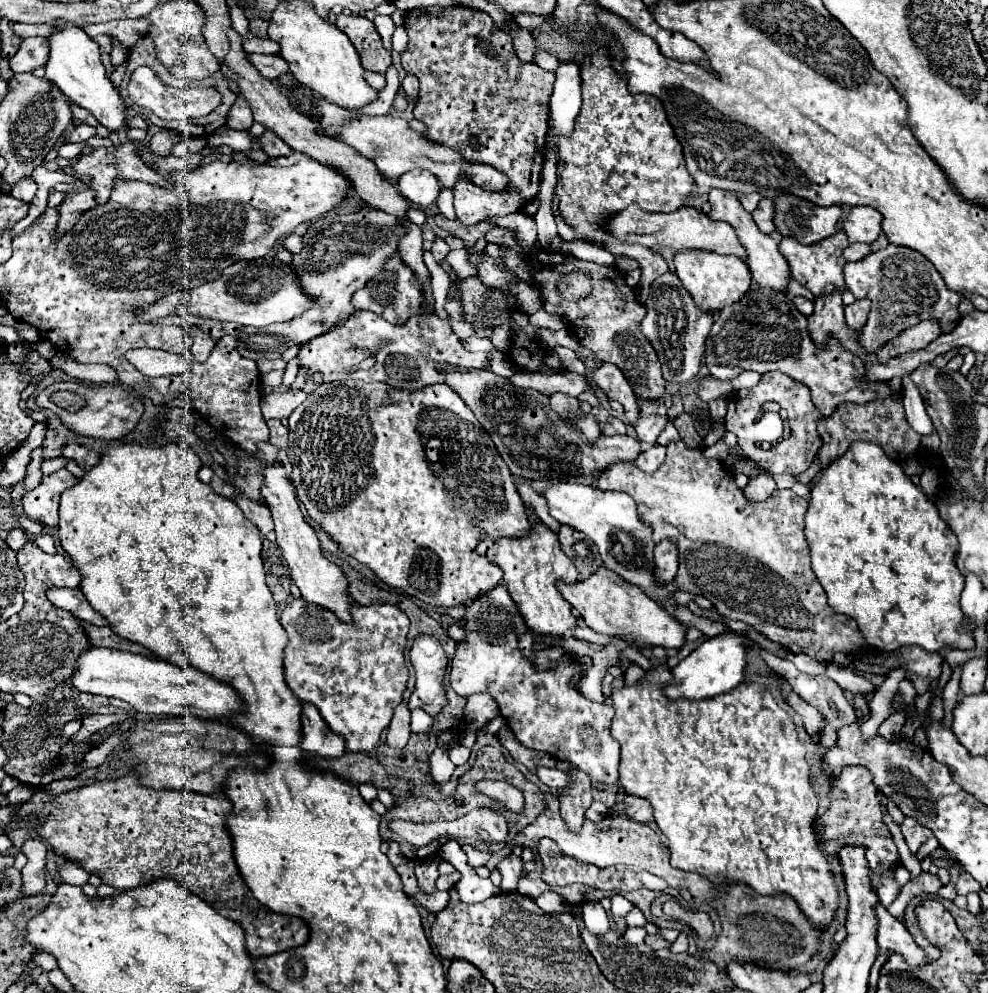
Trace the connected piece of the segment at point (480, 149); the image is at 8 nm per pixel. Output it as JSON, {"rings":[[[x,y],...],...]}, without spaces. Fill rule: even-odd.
{"rings":[[[425,7],[425,9],[415,9],[415,11],[407,11],[405,17],[403,17],[403,23],[405,23],[405,31],[409,35],[409,43],[407,43],[407,49],[401,53],[401,65],[407,73],[413,73],[419,83],[421,83],[421,91],[419,91],[419,101],[413,109],[415,113],[415,119],[423,121],[427,125],[427,137],[439,145],[445,145],[445,147],[451,147],[455,151],[459,151],[465,159],[473,159],[473,161],[483,161],[483,163],[491,163],[495,169],[503,171],[511,183],[513,183],[513,191],[511,195],[507,193],[495,193],[495,191],[483,191],[481,187],[475,187],[473,183],[463,183],[463,181],[457,181],[453,193],[455,193],[455,211],[457,211],[457,217],[463,225],[477,225],[489,217],[503,217],[503,215],[509,215],[509,213],[515,213],[519,211],[519,207],[527,201],[527,199],[533,199],[537,193],[539,193],[539,185],[541,185],[541,167],[543,167],[543,161],[545,161],[545,151],[547,151],[547,143],[545,143],[545,137],[547,137],[547,121],[549,121],[549,97],[551,97],[551,91],[553,91],[553,81],[555,81],[555,73],[549,73],[549,71],[543,71],[539,65],[535,63],[523,63],[517,59],[515,55],[515,49],[513,49],[513,43],[511,43],[511,37],[497,29],[491,21],[491,17],[483,11],[475,11],[475,9],[467,9],[467,7]],[[471,137],[477,139],[477,145],[471,143]]]}

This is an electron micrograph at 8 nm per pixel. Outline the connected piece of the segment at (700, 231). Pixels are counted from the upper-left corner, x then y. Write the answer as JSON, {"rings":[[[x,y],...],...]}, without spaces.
{"rings":[[[631,205],[623,209],[619,215],[611,215],[611,219],[603,225],[605,231],[609,231],[613,237],[625,243],[639,243],[651,251],[661,249],[673,249],[673,251],[713,251],[719,255],[737,255],[739,259],[745,259],[745,249],[741,247],[735,229],[727,223],[715,223],[711,221],[703,211],[695,211],[693,207],[681,207],[673,213],[645,213],[639,207]]]}

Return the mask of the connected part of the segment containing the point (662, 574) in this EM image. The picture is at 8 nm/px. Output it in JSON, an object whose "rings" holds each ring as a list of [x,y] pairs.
{"rings":[[[665,539],[655,547],[653,553],[655,559],[655,577],[659,579],[659,583],[671,583],[673,577],[677,575],[677,547],[673,541]]]}

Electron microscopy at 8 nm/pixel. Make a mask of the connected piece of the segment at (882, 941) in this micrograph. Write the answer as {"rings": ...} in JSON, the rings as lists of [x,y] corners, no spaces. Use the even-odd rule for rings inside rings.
{"rings":[[[881,905],[877,907],[877,917],[879,917],[879,947],[881,949],[903,955],[905,963],[911,969],[917,969],[929,963],[925,951],[913,941],[907,927],[899,923],[895,917],[891,917],[885,907]]]}

